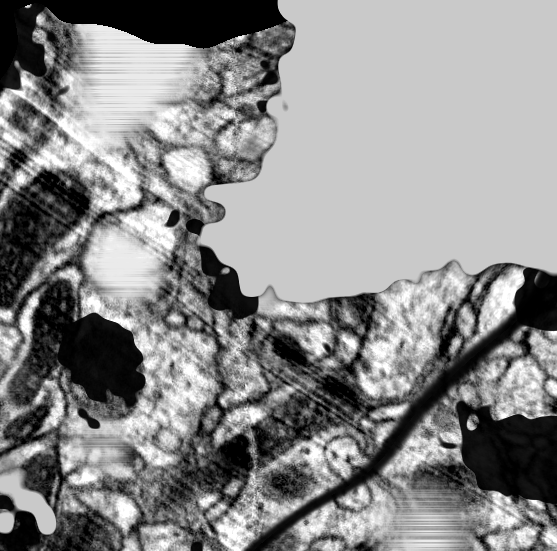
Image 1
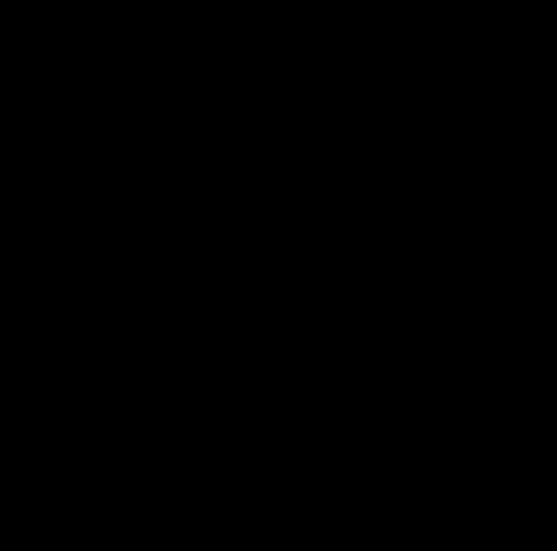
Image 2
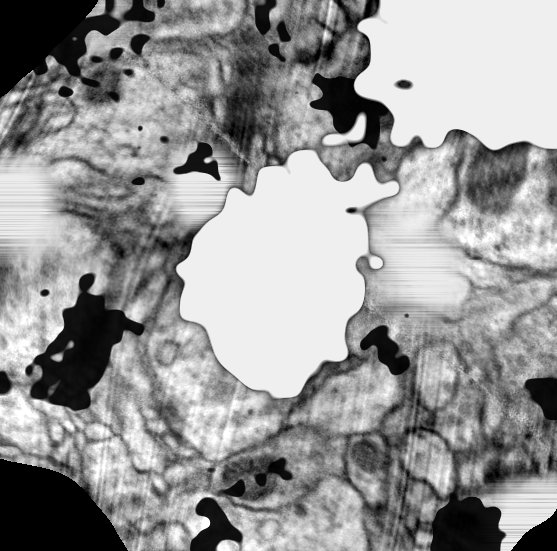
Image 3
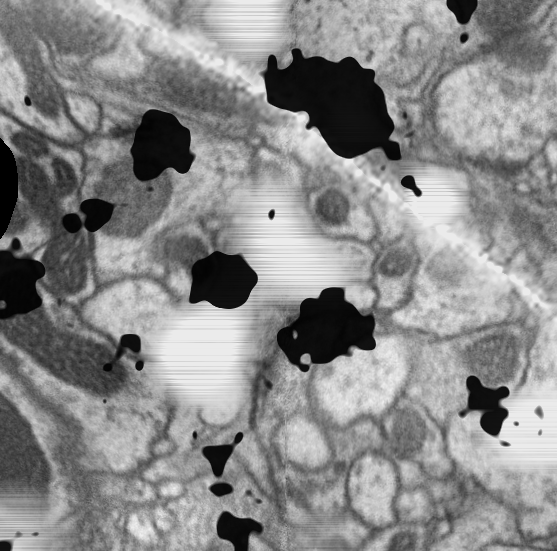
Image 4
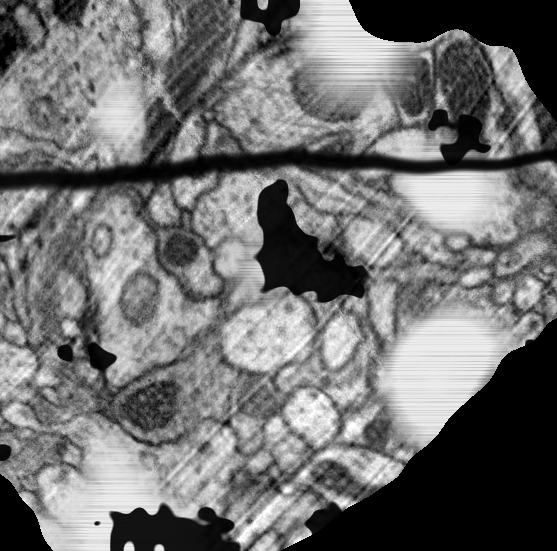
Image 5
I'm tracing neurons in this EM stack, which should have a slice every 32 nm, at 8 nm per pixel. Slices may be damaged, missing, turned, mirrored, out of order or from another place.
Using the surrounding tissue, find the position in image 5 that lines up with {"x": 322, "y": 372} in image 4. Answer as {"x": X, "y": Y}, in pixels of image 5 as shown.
{"x": 292, "y": 304}

